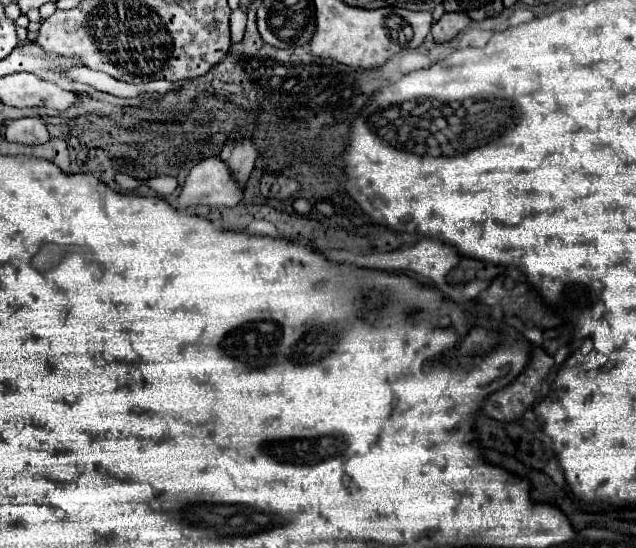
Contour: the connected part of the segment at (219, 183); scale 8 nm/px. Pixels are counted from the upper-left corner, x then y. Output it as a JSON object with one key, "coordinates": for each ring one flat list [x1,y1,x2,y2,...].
{"coordinates":[[209,157,197,163,179,197,179,209,187,205,235,207,243,199,245,189,233,179,233,173,219,157]]}

